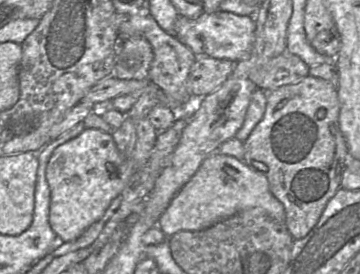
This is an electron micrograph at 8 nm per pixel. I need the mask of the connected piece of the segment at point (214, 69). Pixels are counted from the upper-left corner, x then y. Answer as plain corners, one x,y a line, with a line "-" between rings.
197,56
187,79
187,89
193,98
201,99
222,86
236,69
237,62

